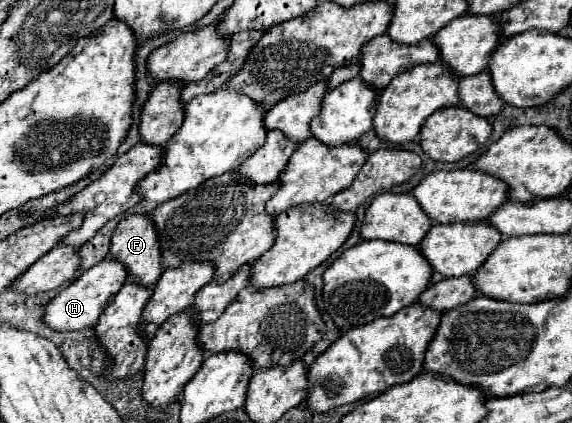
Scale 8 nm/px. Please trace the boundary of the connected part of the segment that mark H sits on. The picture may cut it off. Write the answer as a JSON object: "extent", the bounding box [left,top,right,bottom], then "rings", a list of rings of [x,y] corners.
{"extent":[43,258,127,332],"rings":[[[107,258],[87,272],[83,272],[77,280],[73,280],[67,288],[63,288],[45,308],[43,322],[55,330],[55,332],[73,332],[73,330],[85,330],[93,328],[97,324],[97,316],[109,306],[113,296],[121,290],[121,286],[127,280],[127,270],[123,264],[115,264],[115,260]]]}

